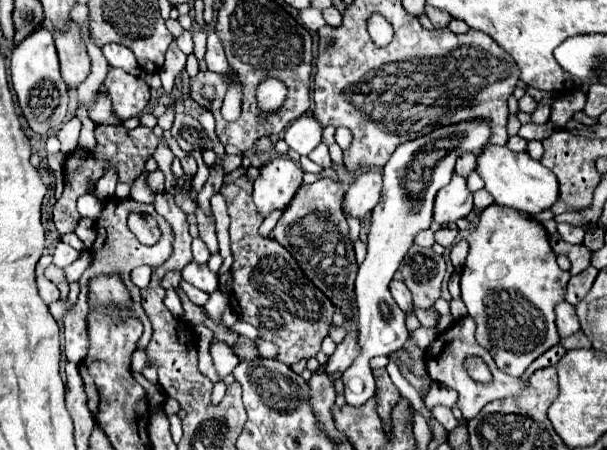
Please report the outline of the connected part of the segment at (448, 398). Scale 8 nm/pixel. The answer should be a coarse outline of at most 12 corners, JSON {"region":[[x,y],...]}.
{"region":[[434,382],[424,400],[430,412],[440,402],[456,403],[455,390]]}

